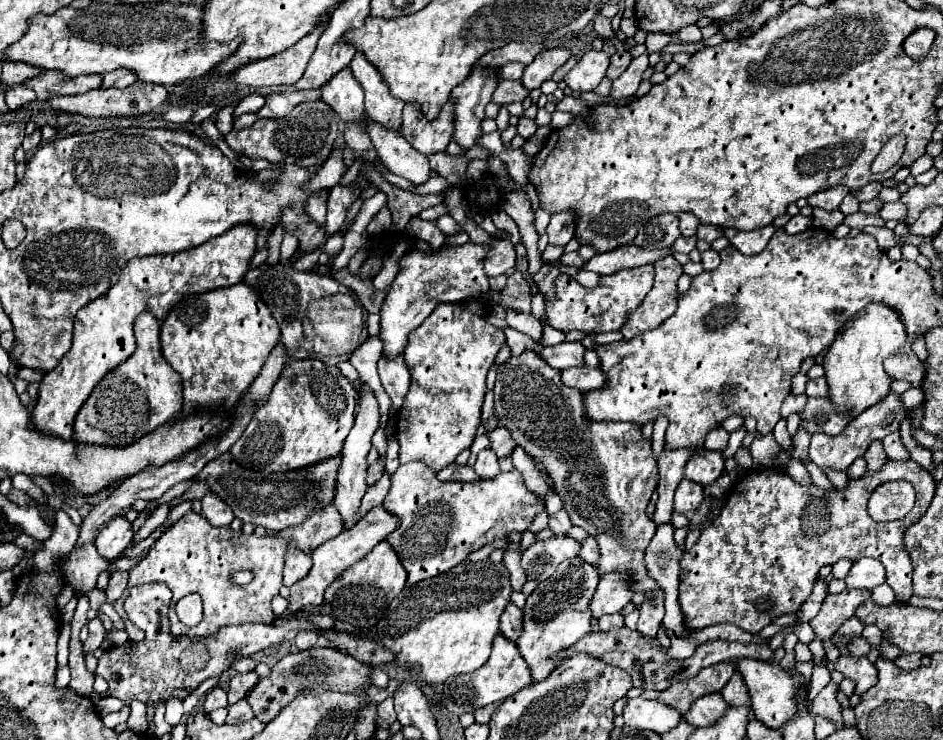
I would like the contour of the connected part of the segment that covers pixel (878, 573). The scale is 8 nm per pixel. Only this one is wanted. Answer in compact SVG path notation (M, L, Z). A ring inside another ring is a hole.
M862 559L856 561L846 575L846 585L852 589L868 589L872 591L874 587L886 583L886 569L882 567L880 561L874 559Z

